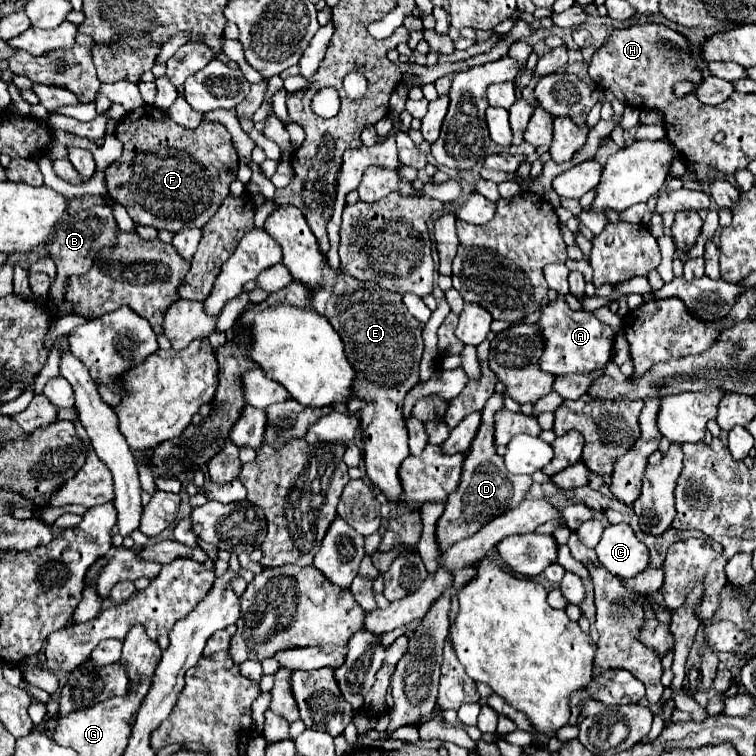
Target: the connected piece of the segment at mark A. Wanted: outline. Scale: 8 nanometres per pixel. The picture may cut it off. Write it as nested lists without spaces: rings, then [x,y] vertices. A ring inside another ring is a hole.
[[[559,297],[551,301],[537,321],[543,337],[543,355],[539,357],[539,365],[543,371],[551,375],[565,373],[591,373],[595,369],[603,369],[611,359],[611,347],[615,341],[615,333],[609,325],[601,323],[593,313],[587,311],[571,311],[569,305]]]

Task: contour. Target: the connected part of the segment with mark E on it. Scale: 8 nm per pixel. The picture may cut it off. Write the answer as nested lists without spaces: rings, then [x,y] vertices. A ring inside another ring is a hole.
[[[277,207],[265,221],[265,231],[281,245],[281,263],[289,269],[291,277],[311,289],[311,307],[327,317],[343,339],[347,361],[357,373],[351,385],[351,397],[365,401],[365,407],[355,415],[363,431],[367,477],[391,501],[399,501],[399,467],[409,455],[403,399],[419,381],[421,333],[425,323],[409,315],[399,293],[381,289],[375,281],[359,281],[343,271],[331,269],[297,207]]]

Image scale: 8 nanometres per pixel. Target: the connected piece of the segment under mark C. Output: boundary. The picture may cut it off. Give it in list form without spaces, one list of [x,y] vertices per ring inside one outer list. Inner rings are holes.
[[[627,523],[609,525],[599,545],[595,547],[599,563],[613,575],[621,579],[635,577],[649,563],[647,547],[635,537],[633,529]]]

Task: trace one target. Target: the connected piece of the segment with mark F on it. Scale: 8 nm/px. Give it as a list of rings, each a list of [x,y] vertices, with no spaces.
[[[143,105],[129,111],[119,121],[115,135],[123,143],[123,155],[105,171],[107,189],[111,199],[121,203],[131,219],[139,225],[151,225],[155,229],[165,229],[171,233],[177,233],[185,227],[201,229],[211,219],[211,215],[215,215],[219,203],[229,195],[229,185],[237,179],[237,151],[231,143],[229,131],[221,123],[203,121],[197,129],[185,129],[179,127],[167,115],[167,111]]]

